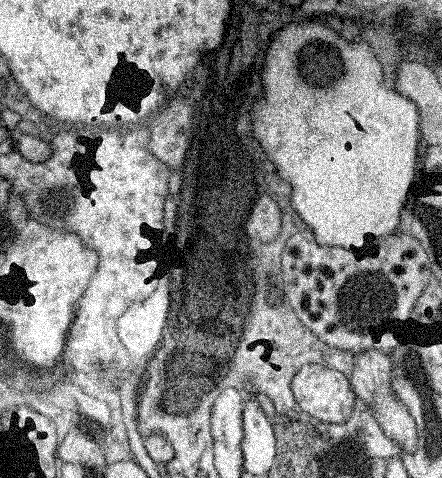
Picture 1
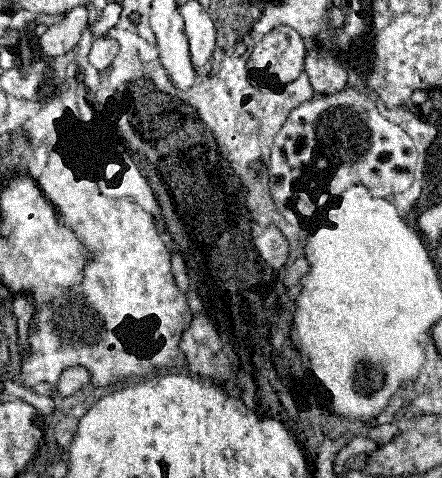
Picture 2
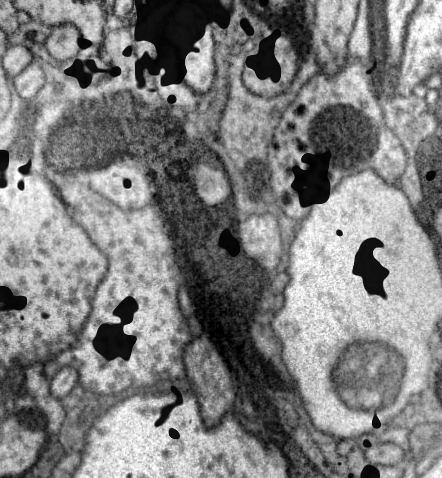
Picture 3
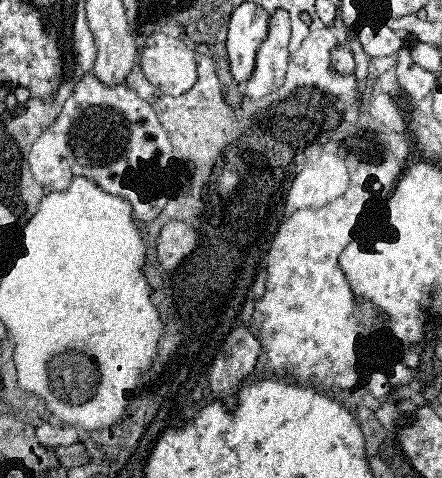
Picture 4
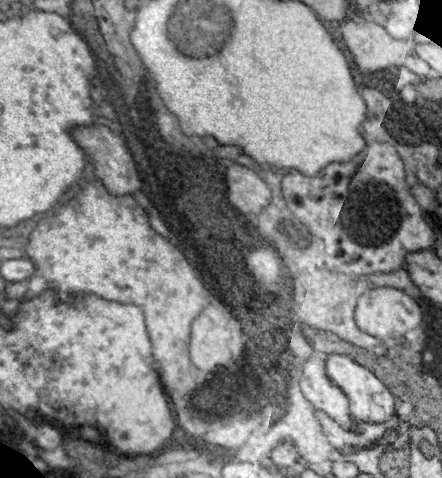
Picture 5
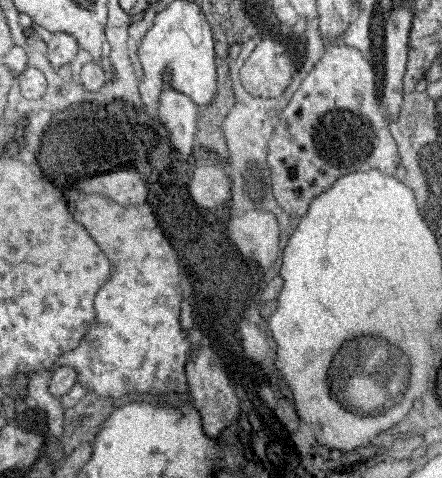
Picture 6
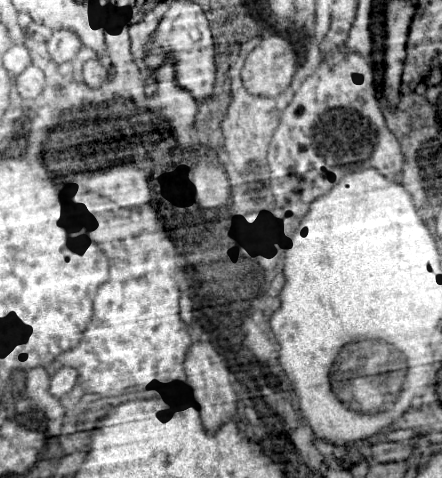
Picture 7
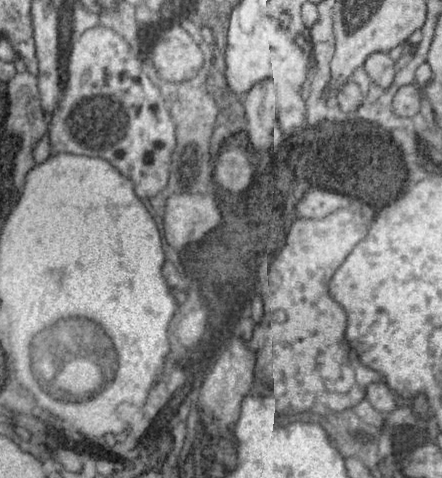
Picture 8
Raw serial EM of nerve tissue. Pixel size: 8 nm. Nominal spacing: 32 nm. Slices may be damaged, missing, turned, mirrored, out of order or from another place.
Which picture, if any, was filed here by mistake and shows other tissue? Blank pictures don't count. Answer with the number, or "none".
none

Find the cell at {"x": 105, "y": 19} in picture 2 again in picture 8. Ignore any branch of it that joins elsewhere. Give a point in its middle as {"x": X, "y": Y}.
{"x": 309, "y": 14}

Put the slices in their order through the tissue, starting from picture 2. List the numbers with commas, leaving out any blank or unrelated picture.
2, 1, 4, 5, 3, 7, 6, 8

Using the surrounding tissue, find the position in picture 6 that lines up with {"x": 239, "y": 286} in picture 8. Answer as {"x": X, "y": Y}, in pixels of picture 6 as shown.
{"x": 203, "y": 303}

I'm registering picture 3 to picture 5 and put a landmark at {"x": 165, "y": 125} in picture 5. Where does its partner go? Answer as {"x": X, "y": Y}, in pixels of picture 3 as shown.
{"x": 268, "y": 346}

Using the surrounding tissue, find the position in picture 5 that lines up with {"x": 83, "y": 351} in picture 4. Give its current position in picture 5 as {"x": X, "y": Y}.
{"x": 213, "y": 50}

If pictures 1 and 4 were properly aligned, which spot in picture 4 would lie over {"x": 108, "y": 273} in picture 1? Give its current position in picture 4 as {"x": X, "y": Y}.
{"x": 337, "y": 239}

